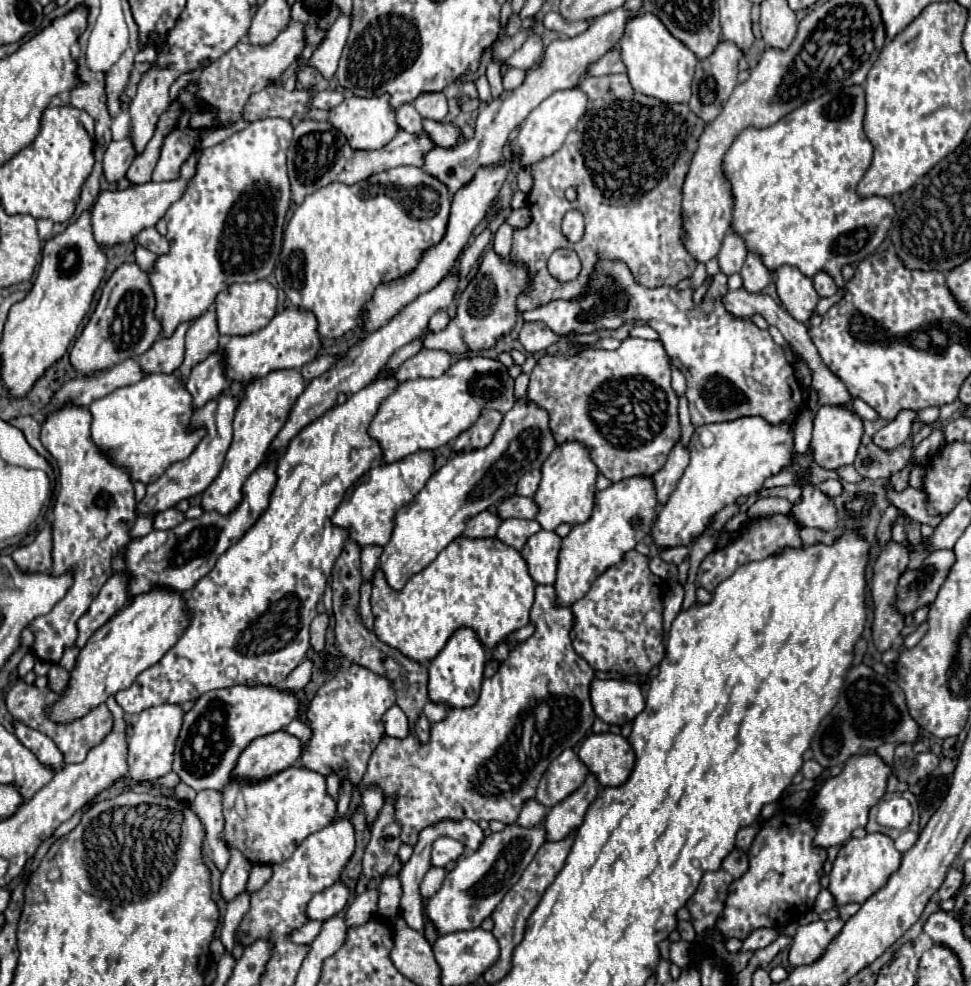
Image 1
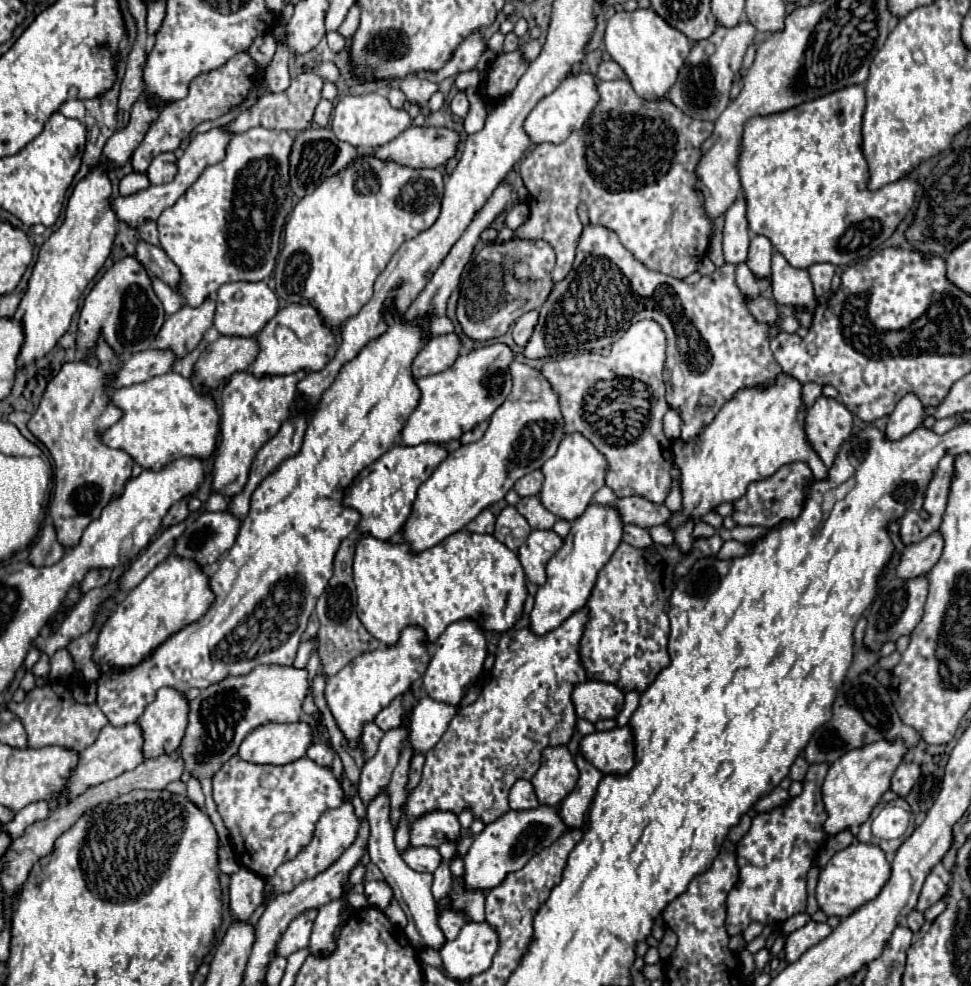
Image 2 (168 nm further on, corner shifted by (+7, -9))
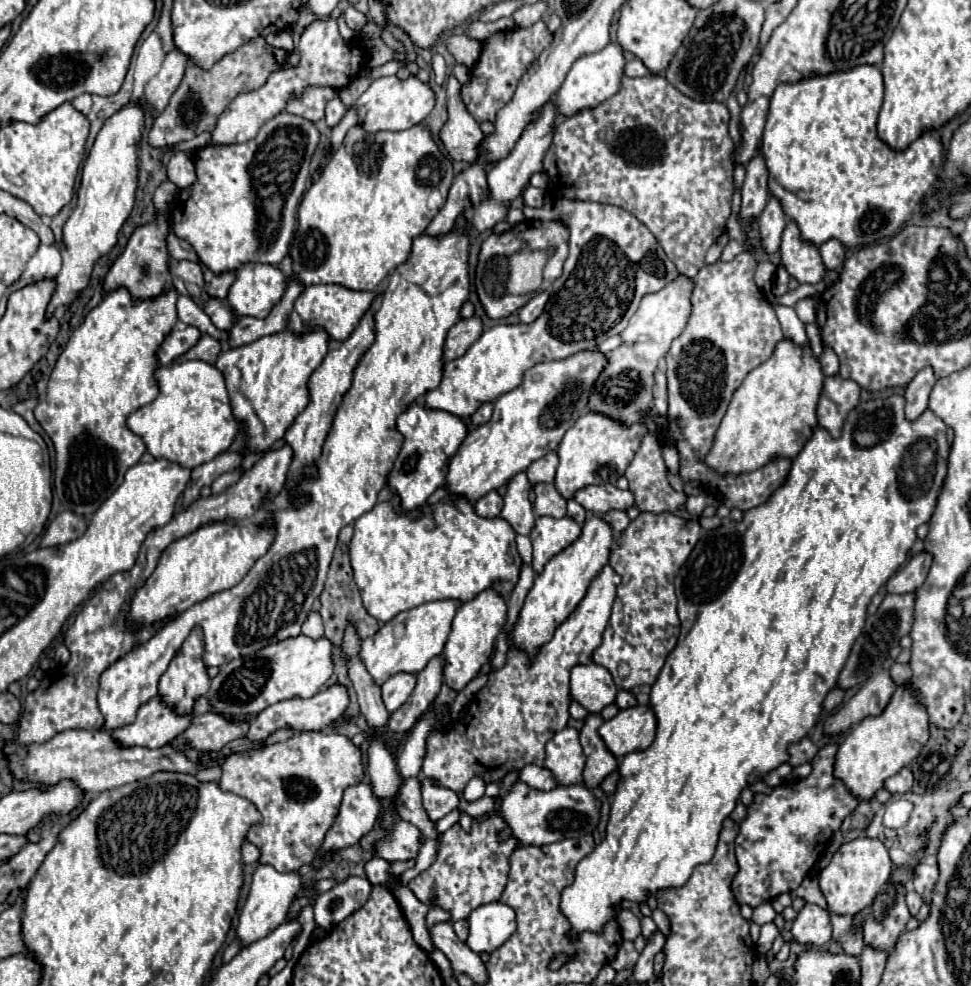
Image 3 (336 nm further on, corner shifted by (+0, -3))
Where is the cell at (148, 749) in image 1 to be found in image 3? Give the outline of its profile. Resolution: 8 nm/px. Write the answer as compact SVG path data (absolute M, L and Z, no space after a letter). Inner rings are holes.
M193 629L191 635L185 639L185 643L183 643L183 647L181 647L181 653L171 661L169 669L167 669L165 675L159 679L159 697L161 697L161 701L163 701L169 709L173 709L175 713L179 713L179 715L189 715L189 713L193 713L195 701L197 701L199 697L205 697L205 695L207 695L209 677L207 677L205 665L201 663L201 651L203 651L201 631Z

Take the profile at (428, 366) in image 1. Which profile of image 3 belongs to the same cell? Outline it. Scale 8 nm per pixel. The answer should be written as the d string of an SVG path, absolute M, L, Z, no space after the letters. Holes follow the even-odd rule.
M477 317L459 319L447 335L445 349L443 349L443 359L453 361L453 359L461 357L471 347L471 343L481 335L481 331L483 331L483 327L481 327L481 321Z

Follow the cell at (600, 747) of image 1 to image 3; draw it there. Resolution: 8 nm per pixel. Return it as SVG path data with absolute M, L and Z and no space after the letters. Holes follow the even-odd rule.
M637 705L637 707L631 707L631 709L621 709L611 721L605 721L599 727L599 735L605 741L607 749L615 757L623 757L627 753L645 751L655 739L655 727L657 727L657 721L655 721L655 715L653 715L651 707L649 705Z

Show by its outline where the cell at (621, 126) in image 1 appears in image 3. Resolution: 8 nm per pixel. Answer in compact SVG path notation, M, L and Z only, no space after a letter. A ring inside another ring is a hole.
M645 75L645 77L637 77L637 79L623 77L619 91L611 99L607 99L605 103L601 103L595 109L581 111L581 115L575 115L573 119L565 119L555 129L553 147L543 157L543 171L549 175L549 195L559 197L559 199L605 203L605 205L615 205L615 207L625 209L627 213L637 217L653 233L653 237L659 241L665 255L675 263L679 273L693 279L699 273L699 269L705 265L707 249L715 243L715 239L719 235L725 233L725 221L731 213L731 195L733 195L733 161L731 161L731 153L733 153L735 145L733 145L733 139L729 137L727 125L729 125L729 111L723 103L693 101L693 99L681 95L681 91L677 91L663 75Z

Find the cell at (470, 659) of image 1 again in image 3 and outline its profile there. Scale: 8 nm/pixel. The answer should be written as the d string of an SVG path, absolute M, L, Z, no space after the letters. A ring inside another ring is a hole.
M491 589L479 593L473 601L467 601L457 609L451 633L449 633L445 649L443 649L443 659L445 659L443 681L449 689L453 689L457 693L463 691L465 685L477 677L483 663L487 663L491 659L493 649L495 649L495 639L503 629L505 617L507 617L505 599Z

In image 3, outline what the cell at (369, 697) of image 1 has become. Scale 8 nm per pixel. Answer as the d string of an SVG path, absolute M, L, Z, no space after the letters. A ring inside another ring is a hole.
M451 599L419 605L415 609L399 613L393 621L383 623L381 629L373 637L367 637L361 643L359 657L365 665L365 669L369 671L369 675L373 677L373 681L377 685L383 685L389 677L393 677L397 673L417 675L419 671L423 671L425 665L435 655L441 655L445 639L451 631L451 621L453 621L459 605L461 605L459 601L451 601Z

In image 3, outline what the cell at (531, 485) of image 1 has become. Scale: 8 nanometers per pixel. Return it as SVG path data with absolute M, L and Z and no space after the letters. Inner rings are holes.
M551 451L543 459L531 463L525 473L529 477L529 483L537 485L537 483L553 483L555 471L557 471L557 453Z

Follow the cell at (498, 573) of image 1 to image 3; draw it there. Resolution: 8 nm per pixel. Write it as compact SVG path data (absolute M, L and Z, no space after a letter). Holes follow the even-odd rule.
M397 497L385 503L377 503L369 513L355 521L355 535L349 545L353 577L359 585L363 605L369 615L379 623L389 623L401 611L409 611L429 601L457 599L461 603L475 599L483 589L495 589L503 597L509 597L515 589L521 573L521 555L515 545L515 531L505 519L481 519L471 503L465 499L447 497L437 505L419 509L419 515L397 513Z

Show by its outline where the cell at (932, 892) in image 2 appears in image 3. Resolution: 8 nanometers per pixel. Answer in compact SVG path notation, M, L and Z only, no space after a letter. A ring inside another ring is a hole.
M919 863L917 869L915 869L915 879L913 879L913 887L915 891L923 897L925 903L931 901L931 895L933 895L933 887L939 879L939 869L935 865L925 865L925 863Z

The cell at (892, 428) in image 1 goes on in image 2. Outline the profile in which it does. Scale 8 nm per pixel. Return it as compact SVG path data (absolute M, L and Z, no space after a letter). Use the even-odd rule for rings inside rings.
M908 393L904 395L896 409L890 413L888 425L886 425L886 437L892 441L898 441L902 437L906 437L908 433L912 433L918 425L922 425L924 421L924 407L918 401L916 393Z

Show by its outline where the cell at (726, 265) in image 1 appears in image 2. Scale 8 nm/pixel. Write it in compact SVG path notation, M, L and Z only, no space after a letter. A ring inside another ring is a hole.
M738 197L734 205L726 211L724 225L724 257L726 263L744 263L750 245L750 229L746 225L746 201Z

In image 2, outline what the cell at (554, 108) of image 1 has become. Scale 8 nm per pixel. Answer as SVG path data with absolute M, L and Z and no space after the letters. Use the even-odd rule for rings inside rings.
M586 71L570 73L556 91L546 95L538 105L532 109L532 113L524 121L524 129L532 143L560 143L564 141L572 131L578 131L586 119L590 117L592 109L598 105L598 89L596 89L596 77Z

